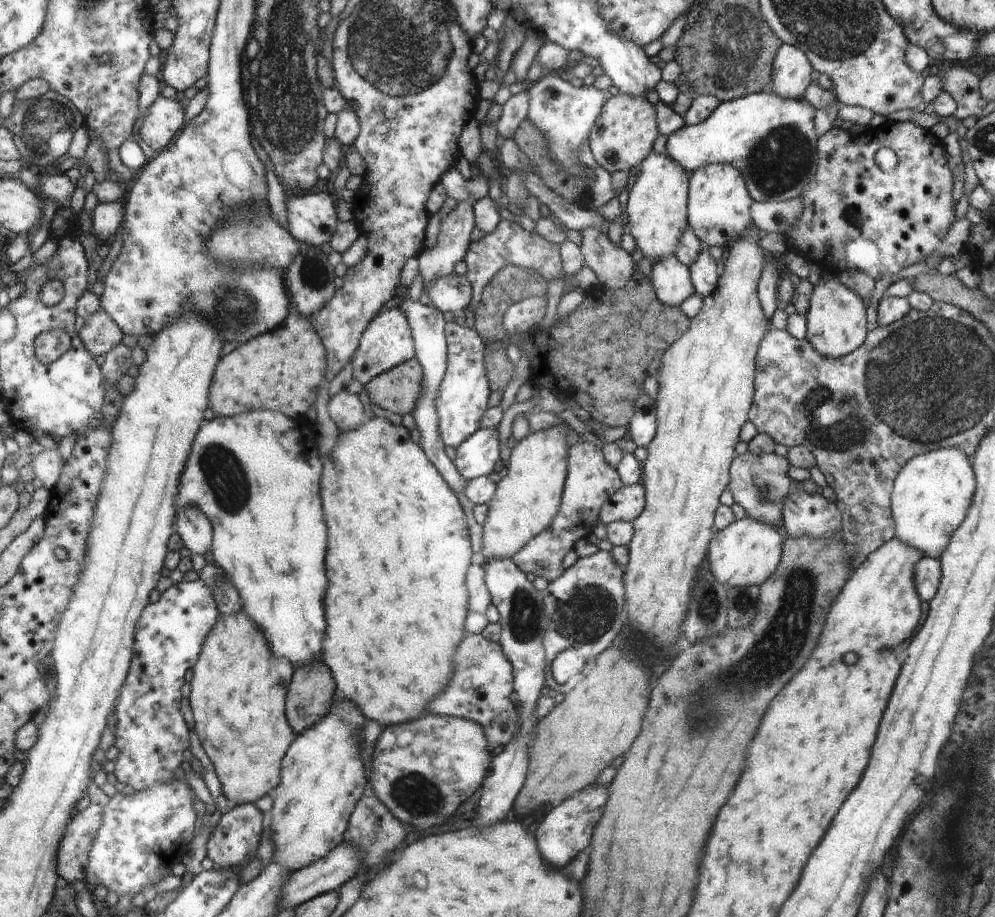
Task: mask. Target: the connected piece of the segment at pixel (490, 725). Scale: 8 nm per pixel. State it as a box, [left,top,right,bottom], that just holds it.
[428,634,518,746]

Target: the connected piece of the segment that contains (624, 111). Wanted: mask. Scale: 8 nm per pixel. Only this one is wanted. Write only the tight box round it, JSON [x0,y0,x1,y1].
[588,94,658,175]

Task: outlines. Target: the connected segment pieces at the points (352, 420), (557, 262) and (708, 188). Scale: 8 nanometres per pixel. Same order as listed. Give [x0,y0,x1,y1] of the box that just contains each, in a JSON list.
[[327,390,366,434],[464,219,564,328],[687,164,757,248]]

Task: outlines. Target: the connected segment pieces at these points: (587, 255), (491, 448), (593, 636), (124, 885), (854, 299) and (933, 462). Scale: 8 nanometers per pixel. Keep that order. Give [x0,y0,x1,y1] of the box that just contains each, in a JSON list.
[[581,228,636,289],[452,428,500,482],[544,549,626,696],[87,779,198,897],[806,273,866,358],[891,448,974,560]]

